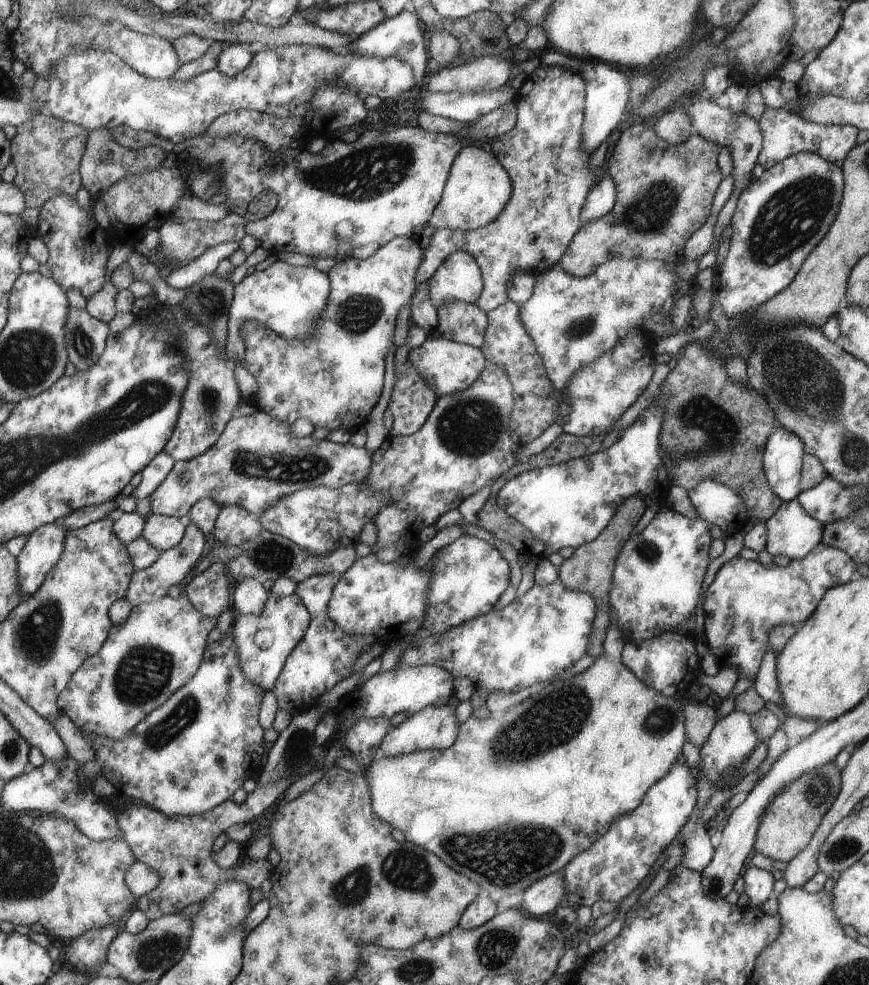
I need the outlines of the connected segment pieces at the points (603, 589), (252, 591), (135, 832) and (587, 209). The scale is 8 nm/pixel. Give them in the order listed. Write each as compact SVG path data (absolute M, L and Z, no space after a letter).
M638 495L626 499L617 514L613 516L609 526L601 532L601 535L592 542L578 547L574 555L569 559L564 559L562 565L557 568L562 584L565 584L569 589L576 589L578 592L590 593L596 600L597 614L594 622L594 636L591 636L590 650L586 652L596 659L603 653L606 631L612 619L609 595L613 588L616 562L621 554L621 548L629 540L630 533L648 507L645 499L645 496Z
M245 578L234 587L233 605L240 613L254 613L263 611L269 599L269 591L264 589L262 581L257 578Z
M282 779L266 787L257 786L253 792L247 794L242 804L234 804L232 798L228 798L212 811L201 815L171 817L150 805L130 806L126 812L120 813L118 818L121 838L131 846L138 861L157 870L161 876L161 883L152 892L138 897L138 908L153 921L164 915L176 914L190 904L202 903L225 882L238 881L251 888L260 888L264 880L270 879L273 869L266 859L225 869L212 862L210 848L214 840L230 827L248 824L250 820L254 820L254 816L266 812L266 808L274 804L276 798L282 797L290 784L290 781Z
M606 176L589 192L581 212L581 224L601 219L608 215L617 204L617 185L613 177Z

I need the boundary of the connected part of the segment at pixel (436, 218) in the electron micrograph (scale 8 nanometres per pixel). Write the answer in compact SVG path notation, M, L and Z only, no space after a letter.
M478 146L461 148L449 172L444 194L428 226L435 229L471 231L492 223L512 198L513 183L508 170L490 152Z

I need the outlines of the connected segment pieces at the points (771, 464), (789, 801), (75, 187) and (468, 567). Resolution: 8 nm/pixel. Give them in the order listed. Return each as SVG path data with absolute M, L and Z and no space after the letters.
M778 426L770 435L764 454L765 475L773 491L783 502L801 494L805 443L795 433Z
M834 761L802 774L785 786L765 808L755 838L754 850L780 862L790 862L808 846L823 816L830 810L840 792L840 770Z
M42 112L22 127L13 138L13 163L17 177L13 180L22 191L25 206L40 208L49 198L58 195L76 195L82 192L81 162L89 144L90 129L82 125L57 119Z
M464 533L451 544L443 546L432 560L433 566L428 569L431 574L428 590L429 608L422 623L422 628L430 635L443 635L459 624L489 613L496 600L511 585L510 568L508 562L502 558L502 554L496 550L496 547L492 548L489 543L468 533Z

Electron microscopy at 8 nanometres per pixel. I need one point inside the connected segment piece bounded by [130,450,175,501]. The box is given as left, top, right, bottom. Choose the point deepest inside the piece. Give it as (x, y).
(153, 475)

